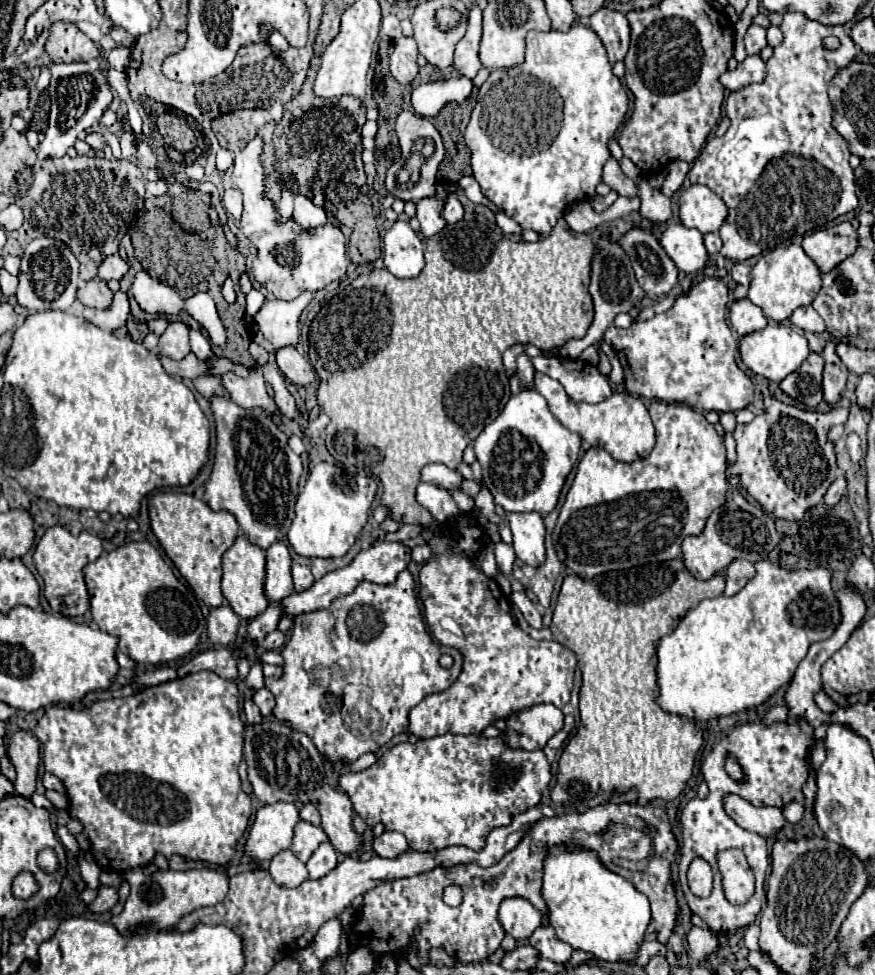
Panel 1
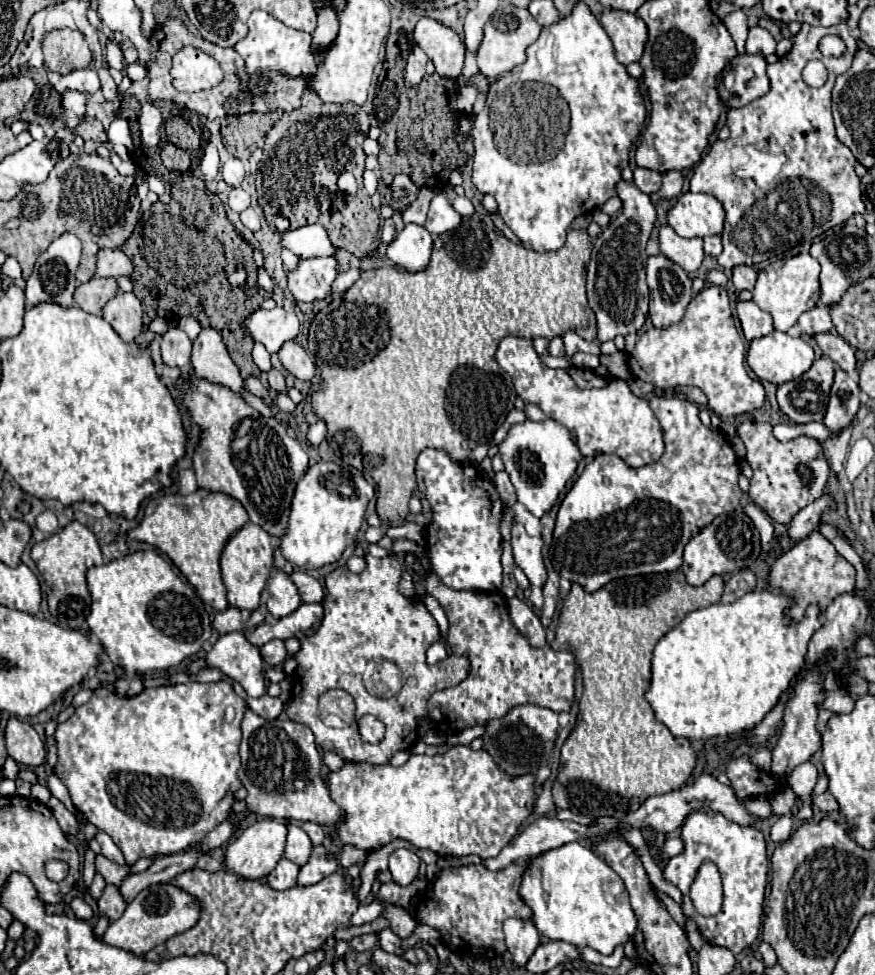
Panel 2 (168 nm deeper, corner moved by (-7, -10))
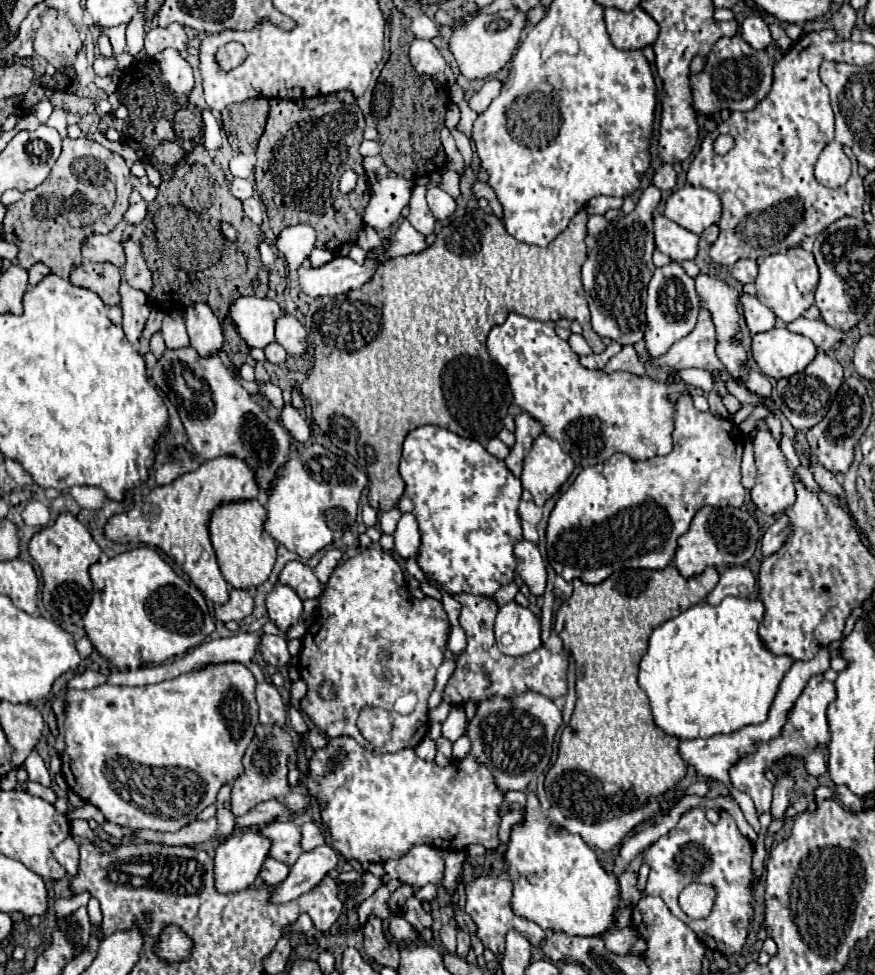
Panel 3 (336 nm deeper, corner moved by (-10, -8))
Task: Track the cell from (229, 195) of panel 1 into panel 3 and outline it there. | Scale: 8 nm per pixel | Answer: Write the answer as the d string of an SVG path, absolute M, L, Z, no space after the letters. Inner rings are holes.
M234 178L234 182L230 184L230 192L238 198L238 200L248 200L254 192L252 184L248 180L242 180L242 178Z

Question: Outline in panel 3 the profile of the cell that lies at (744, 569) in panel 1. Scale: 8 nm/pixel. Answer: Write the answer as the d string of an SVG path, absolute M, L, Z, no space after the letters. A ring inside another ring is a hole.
M732 566L732 568L724 570L724 574L720 574L720 582L710 592L706 602L708 604L720 604L726 596L748 598L754 594L754 590L756 590L754 574L744 566Z

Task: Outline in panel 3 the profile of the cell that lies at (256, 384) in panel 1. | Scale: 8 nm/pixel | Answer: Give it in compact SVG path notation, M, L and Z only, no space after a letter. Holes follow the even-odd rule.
M194 304L186 308L186 326L190 346L200 356L216 356L224 348L222 326L206 304Z

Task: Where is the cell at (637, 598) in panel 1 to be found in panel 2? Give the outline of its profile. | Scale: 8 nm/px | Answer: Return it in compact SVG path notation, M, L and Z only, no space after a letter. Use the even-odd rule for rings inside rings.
M675 570L675 572L667 572L667 574L647 574L647 576L629 576L629 578L617 578L617 580L611 580L609 584L605 584L603 588L599 588L597 592L589 594L585 592L579 584L573 584L569 596L563 600L563 606L561 606L561 614L559 614L559 622L557 622L556 635L553 642L550 644L554 650L567 650L575 656L575 662L577 666L581 668L581 674L583 674L583 696L579 700L579 716L577 716L577 722L575 722L575 728L571 730L569 738L565 740L563 748L561 748L561 762L559 762L559 774L557 778L553 780L553 802L557 808L561 810L571 810L575 814L581 814L581 816L625 816L633 810L637 810L641 806L641 802L645 802L645 798L649 796L655 796L655 794L665 794L669 790L677 790L677 786L683 786L691 774L693 774L693 768L695 768L695 750L691 748L691 742L683 737L678 739L667 730L665 724L657 722L649 702L645 700L645 690L649 688L649 678L651 678L651 652L653 652L653 646L657 644L657 640L661 636L665 636L673 626L677 626L677 622L681 622L681 618L685 618L685 614L689 610L697 610L697 608L705 608L705 606L711 606L715 602L719 602L723 594L723 578L721 576L711 576L703 586L691 586L687 584L685 576L681 570Z

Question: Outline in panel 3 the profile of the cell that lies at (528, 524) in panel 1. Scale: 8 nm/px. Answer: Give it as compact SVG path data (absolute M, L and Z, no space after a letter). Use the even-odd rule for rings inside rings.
M522 538L522 540L516 542L514 554L516 554L516 560L518 560L516 570L522 576L522 580L528 584L530 592L534 596L544 594L544 588L546 588L546 566L544 566L544 560L540 556L538 546L534 542Z

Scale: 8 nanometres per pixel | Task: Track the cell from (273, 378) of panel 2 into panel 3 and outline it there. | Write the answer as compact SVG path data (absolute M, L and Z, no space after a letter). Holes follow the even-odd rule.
M278 342L268 344L268 346L264 348L264 352L266 352L266 360L268 360L268 362L272 362L272 364L284 364L284 362L286 362L286 358L288 358L286 350L284 350Z

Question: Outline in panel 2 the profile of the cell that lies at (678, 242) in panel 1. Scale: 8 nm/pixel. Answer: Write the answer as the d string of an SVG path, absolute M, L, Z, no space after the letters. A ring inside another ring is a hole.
M671 226L659 228L659 248L663 256L679 264L685 272L695 272L705 256L701 238L683 238Z

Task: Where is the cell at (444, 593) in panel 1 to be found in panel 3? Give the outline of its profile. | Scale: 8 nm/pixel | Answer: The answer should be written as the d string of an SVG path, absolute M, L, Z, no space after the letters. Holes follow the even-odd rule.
M450 594L454 600L462 604L460 612L460 626L466 632L466 648L458 654L456 670L452 678L448 680L442 700L450 706L466 706L468 702L480 704L488 698L512 698L520 696L524 692L538 692L550 700L556 700L558 696L566 696L568 684L568 652L562 650L558 654L552 654L546 646L540 646L538 650L512 658L498 650L494 640L494 618L498 614L498 604L492 598L486 596L472 596L472 594Z

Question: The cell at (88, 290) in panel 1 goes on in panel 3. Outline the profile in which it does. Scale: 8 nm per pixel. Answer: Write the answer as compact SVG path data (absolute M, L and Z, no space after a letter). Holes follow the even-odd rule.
M84 262L82 266L72 270L70 282L80 288L88 288L88 290L96 292L100 296L100 300L110 306L120 304L120 296L118 296L120 268L116 268L110 262L104 262L104 264Z

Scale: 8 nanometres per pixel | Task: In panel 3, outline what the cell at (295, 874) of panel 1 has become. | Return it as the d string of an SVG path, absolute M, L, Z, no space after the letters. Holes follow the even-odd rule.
M266 858L260 876L262 876L262 880L264 880L268 886L278 886L280 882L286 880L288 872L290 872L290 866L288 866L288 864L284 864L284 862L280 862L280 860L274 860L274 858Z

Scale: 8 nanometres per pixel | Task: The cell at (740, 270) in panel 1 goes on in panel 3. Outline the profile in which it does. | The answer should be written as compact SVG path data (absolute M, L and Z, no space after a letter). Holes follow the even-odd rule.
M738 260L734 266L732 266L732 276L746 284L746 282L754 282L756 280L756 274L758 274L758 264L754 260Z

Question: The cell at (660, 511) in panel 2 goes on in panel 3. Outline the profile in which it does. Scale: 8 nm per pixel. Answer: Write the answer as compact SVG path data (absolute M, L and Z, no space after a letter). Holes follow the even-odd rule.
M690 394L674 400L674 448L668 456L636 462L626 454L614 454L610 460L584 468L572 486L556 502L548 520L548 562L566 582L574 578L586 584L600 584L620 568L666 568L676 554L676 542L688 532L692 518L704 506L736 506L744 504L746 490L740 482L742 442L736 438L732 420L722 420L710 412L700 412L692 404Z

